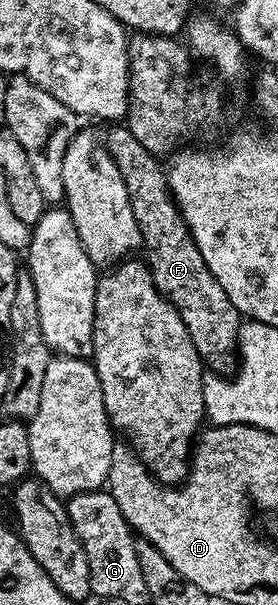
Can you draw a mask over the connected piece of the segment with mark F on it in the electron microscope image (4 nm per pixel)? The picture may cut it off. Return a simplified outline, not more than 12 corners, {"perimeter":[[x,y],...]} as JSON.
{"perimeter":[[108,127],[153,287],[229,376],[243,315],[211,276],[158,155]]}

